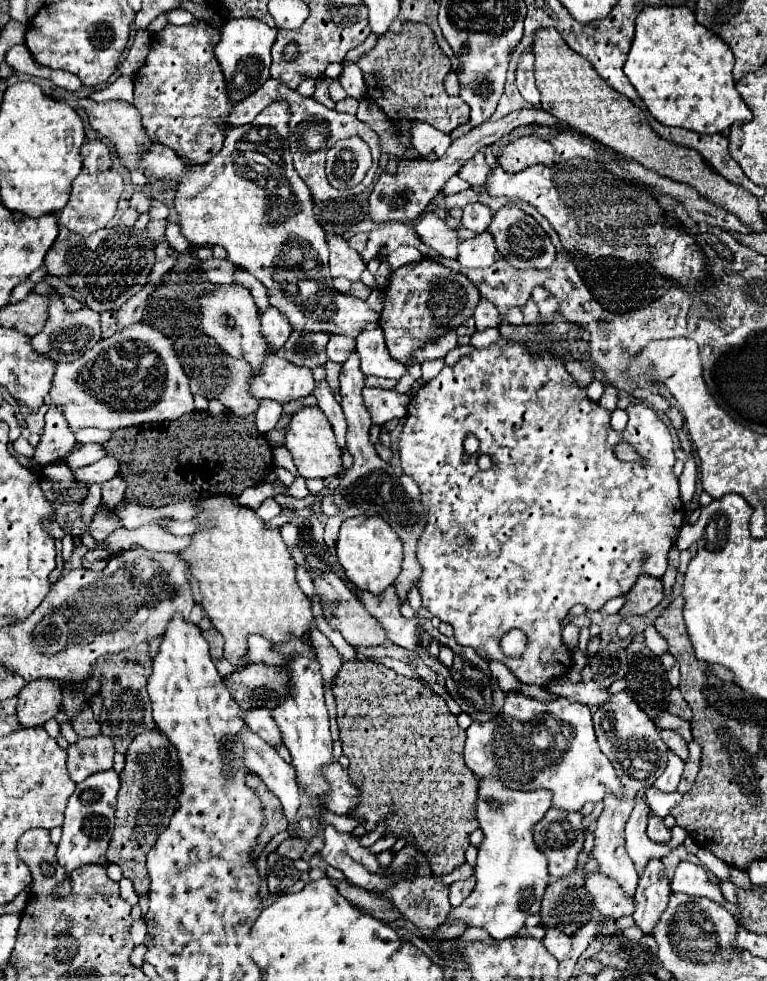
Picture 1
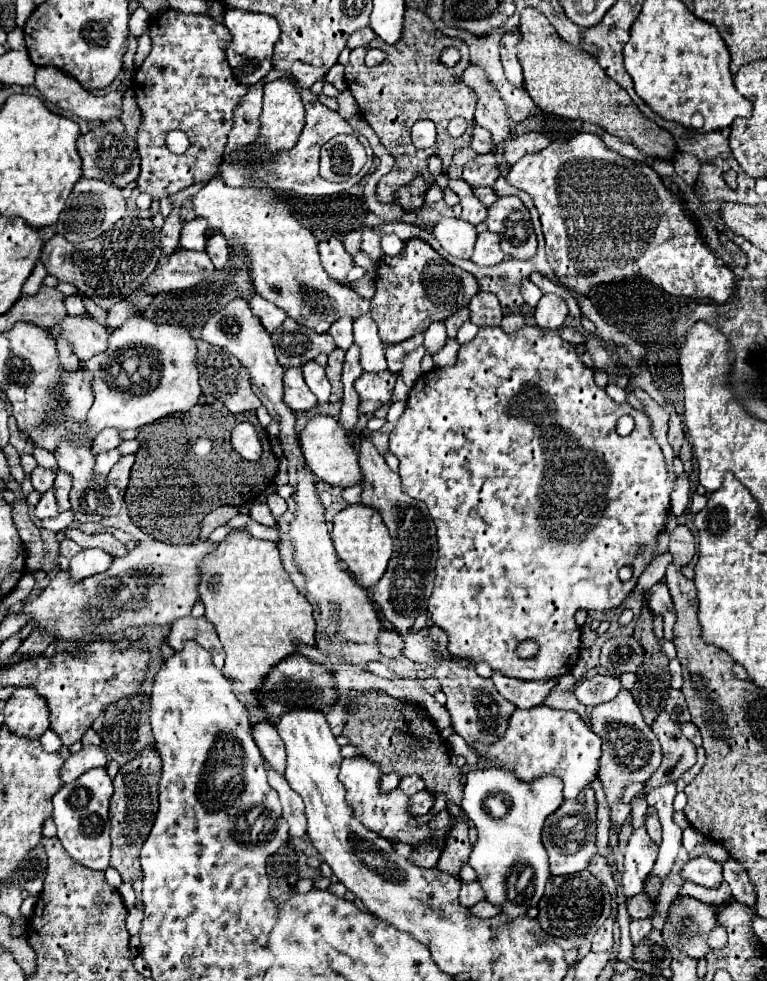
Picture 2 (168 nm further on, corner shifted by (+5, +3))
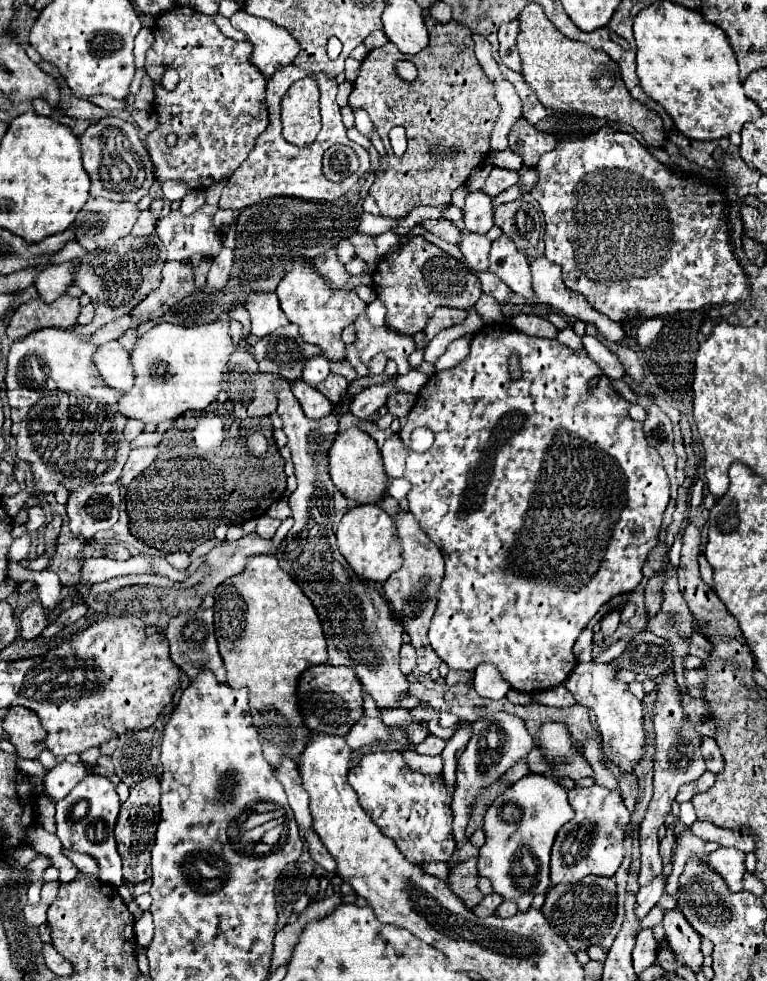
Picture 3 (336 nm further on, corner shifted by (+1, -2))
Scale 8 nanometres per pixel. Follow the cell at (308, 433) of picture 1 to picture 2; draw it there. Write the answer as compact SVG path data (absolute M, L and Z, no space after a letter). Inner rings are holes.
M322 414L312 416L308 420L308 424L304 426L304 430L300 432L300 450L304 454L308 468L312 470L312 474L318 480L324 480L328 484L342 486L342 488L358 484L362 480L358 460L356 460L356 448L348 444L346 432L344 432L344 428L340 428L336 424L336 418L322 416Z

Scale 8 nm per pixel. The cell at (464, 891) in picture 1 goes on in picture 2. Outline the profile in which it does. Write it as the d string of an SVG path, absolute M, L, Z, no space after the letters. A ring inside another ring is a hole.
M466 882L466 884L462 884L460 904L464 904L466 908L470 908L472 904L480 902L482 898L484 898L484 890L480 888L480 884L476 884L476 882Z

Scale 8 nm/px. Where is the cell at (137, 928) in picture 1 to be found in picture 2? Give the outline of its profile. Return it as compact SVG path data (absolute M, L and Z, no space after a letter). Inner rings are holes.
M132 908L130 910L130 914L128 914L128 932L134 936L134 934L138 934L138 930L140 930L140 922L142 922L142 916L144 916L144 912L140 910L140 908Z

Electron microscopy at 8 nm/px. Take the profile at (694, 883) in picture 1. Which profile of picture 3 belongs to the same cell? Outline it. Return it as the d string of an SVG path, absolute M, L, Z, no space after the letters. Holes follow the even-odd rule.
M720 847L718 851L708 855L708 865L712 865L712 869L716 869L716 873L724 877L724 881L728 881L728 887L732 891L742 891L742 879L746 873L744 859L744 851L738 851L736 847Z

